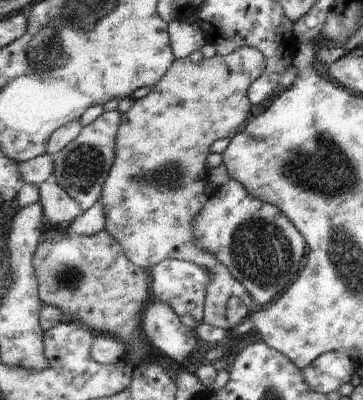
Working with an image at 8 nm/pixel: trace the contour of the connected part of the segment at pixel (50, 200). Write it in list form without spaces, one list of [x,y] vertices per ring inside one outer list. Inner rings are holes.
[[[49,180],[37,186],[40,196],[39,204],[50,227],[70,224],[82,216],[82,208],[56,182]]]

